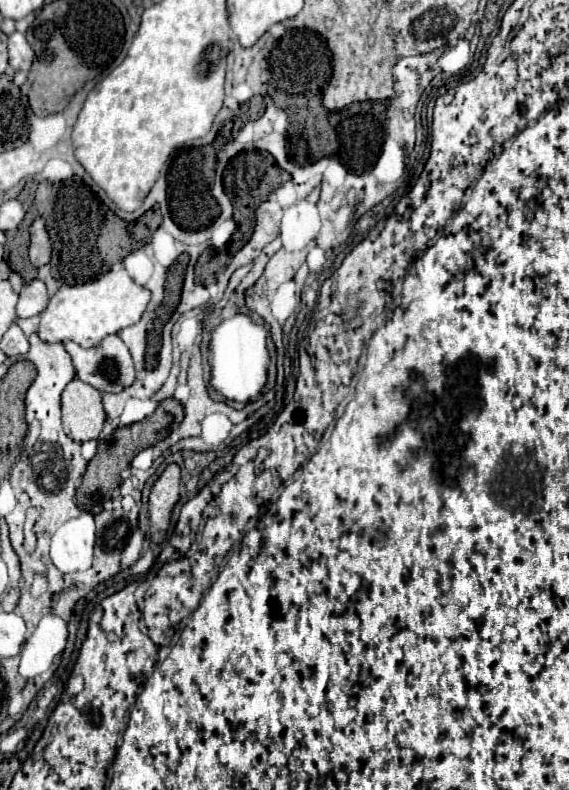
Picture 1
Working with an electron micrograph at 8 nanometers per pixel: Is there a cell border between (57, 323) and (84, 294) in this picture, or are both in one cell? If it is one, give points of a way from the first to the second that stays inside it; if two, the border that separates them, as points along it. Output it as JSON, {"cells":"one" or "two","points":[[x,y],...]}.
{"cells":"one","points":[[75,313]]}

